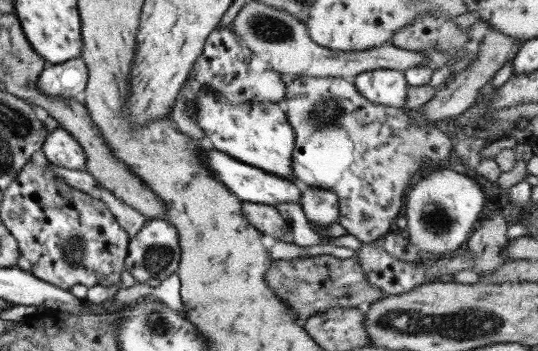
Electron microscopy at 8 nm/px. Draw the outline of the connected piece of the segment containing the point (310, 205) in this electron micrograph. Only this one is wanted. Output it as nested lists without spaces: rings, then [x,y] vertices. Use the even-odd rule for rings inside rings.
[[[301,181],[296,186],[301,190],[300,205],[309,222],[321,226],[321,230],[333,222],[339,223],[340,202],[335,192],[307,186]]]

